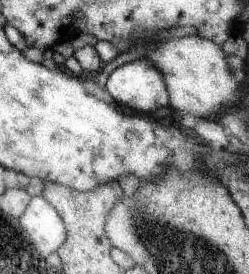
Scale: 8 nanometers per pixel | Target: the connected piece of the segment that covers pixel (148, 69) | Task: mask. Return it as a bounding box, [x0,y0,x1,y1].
[106,59,170,115]

